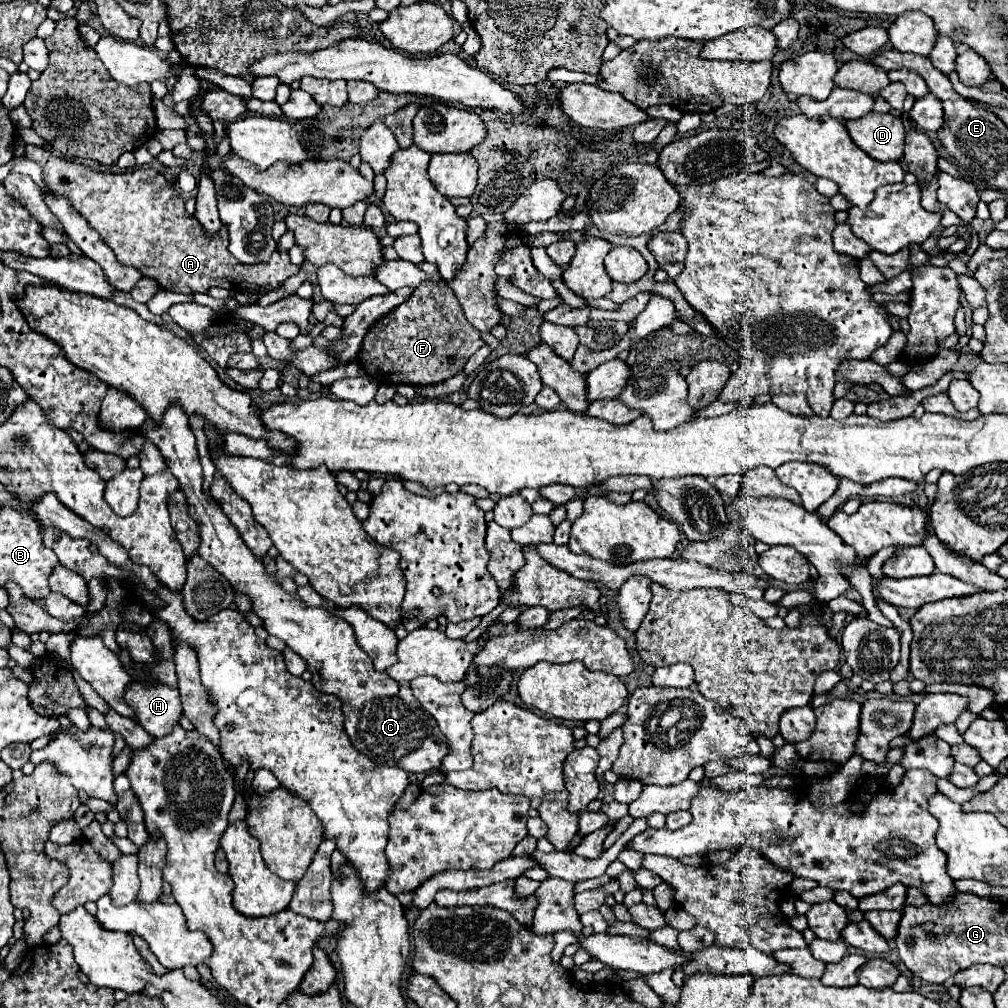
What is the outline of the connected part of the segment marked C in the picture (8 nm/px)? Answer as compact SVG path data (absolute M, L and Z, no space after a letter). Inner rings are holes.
M171 406L161 426L145 420L141 426L143 434L155 442L161 450L167 466L179 480L179 488L185 492L189 502L189 514L199 524L199 556L209 562L219 574L223 574L237 592L243 592L253 602L253 612L265 622L265 630L271 636L281 638L293 652L297 652L305 662L307 670L313 674L313 686L319 692L333 694L343 702L345 732L349 734L355 750L377 764L399 766L409 774L429 774L439 768L441 758L447 754L447 742L437 722L427 714L409 686L397 684L385 672L373 668L371 658L359 648L353 628L333 616L325 606L309 608L299 596L291 596L277 584L275 576L269 576L263 562L253 558L247 544L241 540L235 526L223 514L219 504L205 498L201 492L203 472L197 456L195 436L189 428L189 418L179 406Z

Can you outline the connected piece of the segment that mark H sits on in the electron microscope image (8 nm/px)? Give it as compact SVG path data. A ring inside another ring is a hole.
M133 680L127 690L125 690L125 702L133 708L137 722L155 738L161 738L171 732L171 726L179 722L181 716L181 702L179 702L179 690L165 686L161 682L151 684L151 682L137 682Z

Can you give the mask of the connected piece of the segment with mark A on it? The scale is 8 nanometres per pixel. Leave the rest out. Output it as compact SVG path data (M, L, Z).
M35 144L25 146L25 156L41 166L45 188L55 198L69 198L71 206L101 234L121 264L141 270L143 276L153 278L165 290L191 294L221 286L231 292L265 294L299 272L299 268L289 262L287 252L275 252L269 262L255 266L235 262L227 250L227 230L215 238L207 238L203 230L199 230L199 222L187 216L183 198L177 196L165 176L153 168L133 168L121 174L95 172L75 160L57 158Z

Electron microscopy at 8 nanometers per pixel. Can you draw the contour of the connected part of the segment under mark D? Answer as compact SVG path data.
M869 112L857 120L841 120L851 140L875 160L899 160L903 156L905 128L893 114Z

